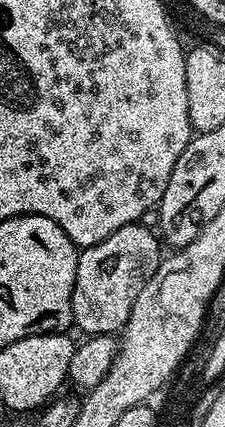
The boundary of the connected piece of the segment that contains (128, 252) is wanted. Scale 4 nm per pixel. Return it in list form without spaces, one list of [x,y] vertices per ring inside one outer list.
[[[137,222],[114,230],[110,238],[102,238],[102,242],[79,253],[72,291],[72,324],[80,327],[85,337],[111,336],[124,331],[130,310],[134,310],[134,298],[150,282],[154,270],[158,270],[162,259],[160,248],[161,237]]]

